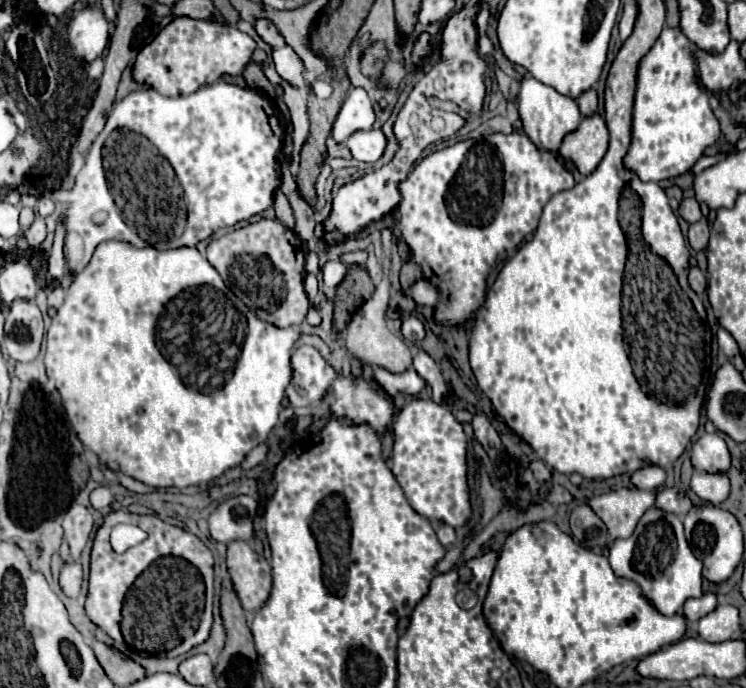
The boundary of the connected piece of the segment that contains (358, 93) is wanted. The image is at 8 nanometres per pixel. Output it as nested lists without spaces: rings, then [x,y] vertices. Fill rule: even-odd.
[[[350,88],[332,128],[332,138],[344,142],[356,130],[370,130],[376,120],[372,98],[364,88]]]

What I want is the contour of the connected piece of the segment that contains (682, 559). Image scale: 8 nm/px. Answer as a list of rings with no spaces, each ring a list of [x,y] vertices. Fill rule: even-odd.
[[[656,506],[646,510],[646,514],[640,518],[636,530],[628,538],[616,538],[610,544],[610,566],[618,576],[630,578],[640,584],[644,596],[664,614],[674,616],[688,598],[702,596],[702,562],[692,554],[686,538],[684,538],[684,526],[682,520],[676,514],[668,514]]]

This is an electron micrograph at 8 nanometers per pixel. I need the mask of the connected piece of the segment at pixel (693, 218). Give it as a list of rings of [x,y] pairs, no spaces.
[[[684,198],[680,202],[680,208],[678,208],[678,214],[686,220],[686,222],[698,222],[702,218],[702,212],[700,212],[700,204],[696,198]]]

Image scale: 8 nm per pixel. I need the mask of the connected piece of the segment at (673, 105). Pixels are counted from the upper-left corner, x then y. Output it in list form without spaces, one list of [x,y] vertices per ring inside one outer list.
[[[664,26],[662,34],[648,50],[648,54],[638,62],[636,72],[636,94],[632,110],[632,144],[624,156],[624,166],[638,174],[644,182],[672,180],[686,174],[702,156],[708,146],[720,140],[720,122],[710,108],[708,90],[698,82],[698,62],[694,54],[694,44],[684,38],[680,28]]]

